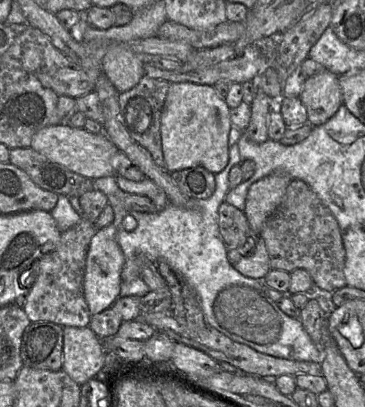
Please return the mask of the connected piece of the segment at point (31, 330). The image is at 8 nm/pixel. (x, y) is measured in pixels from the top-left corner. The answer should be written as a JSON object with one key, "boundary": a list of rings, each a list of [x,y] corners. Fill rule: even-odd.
{"boundary":[[[49,321],[31,322],[21,337],[24,366],[58,371],[62,368],[63,327]]]}

